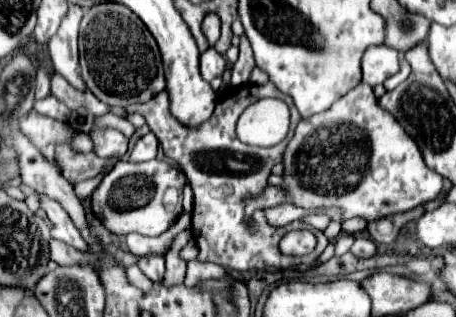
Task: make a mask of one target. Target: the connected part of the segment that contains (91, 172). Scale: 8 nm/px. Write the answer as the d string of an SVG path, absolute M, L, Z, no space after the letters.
M61 143L55 147L55 161L61 169L61 175L71 183L77 185L101 173L105 167L105 159L95 157L95 153L77 153L69 143Z

